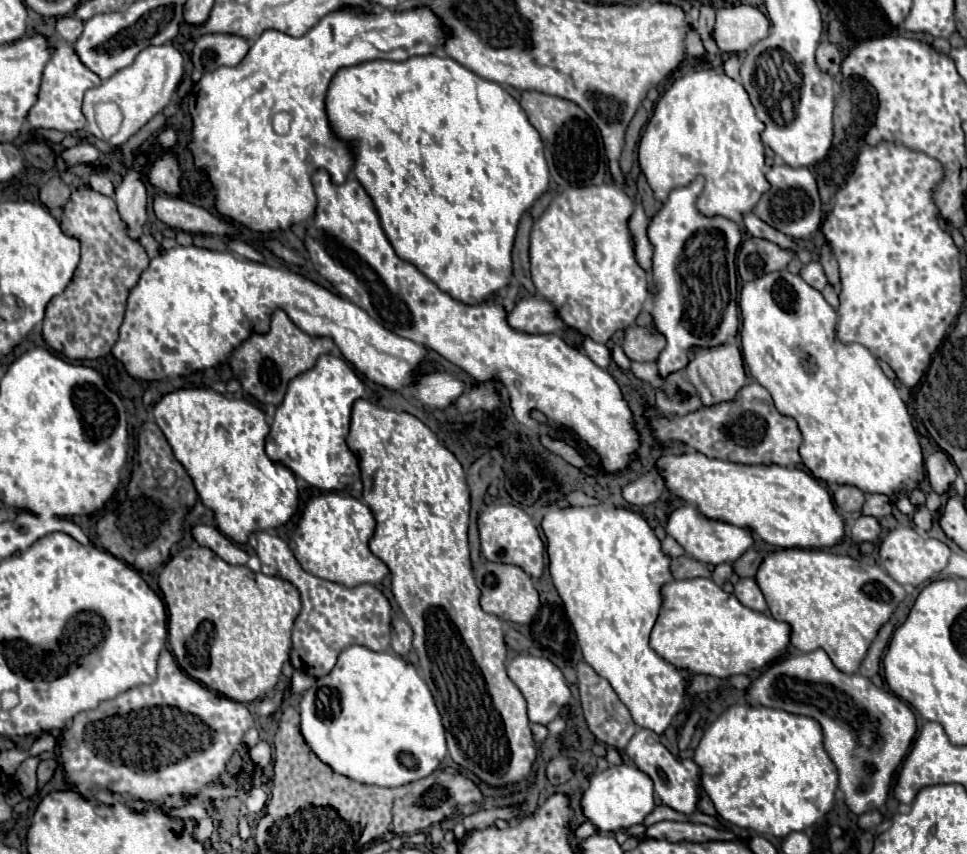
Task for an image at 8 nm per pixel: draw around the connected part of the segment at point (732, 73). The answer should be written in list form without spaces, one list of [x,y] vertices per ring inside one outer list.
[[[729,56],[727,62],[721,64],[721,70],[723,70],[723,74],[727,74],[729,78],[739,80],[739,60],[737,60],[737,56]]]

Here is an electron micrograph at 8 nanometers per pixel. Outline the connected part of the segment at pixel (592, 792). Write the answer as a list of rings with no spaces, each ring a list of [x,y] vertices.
[[[629,764],[609,766],[605,772],[595,774],[589,782],[589,788],[581,796],[583,816],[601,832],[617,832],[641,824],[643,818],[653,812],[653,808],[653,782],[649,782],[649,776],[637,770],[637,766]]]

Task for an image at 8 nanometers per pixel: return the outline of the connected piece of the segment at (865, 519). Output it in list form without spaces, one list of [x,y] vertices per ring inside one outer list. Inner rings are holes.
[[[859,516],[849,530],[849,536],[853,538],[853,542],[861,544],[861,542],[875,542],[877,536],[881,532],[879,520],[871,518],[871,516]]]

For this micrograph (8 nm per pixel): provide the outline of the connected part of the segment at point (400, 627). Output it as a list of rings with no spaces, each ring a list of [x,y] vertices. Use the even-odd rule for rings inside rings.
[[[393,616],[393,634],[391,634],[391,648],[395,654],[399,656],[407,656],[411,652],[411,638],[413,638],[413,630],[405,620],[399,620],[397,616]]]

